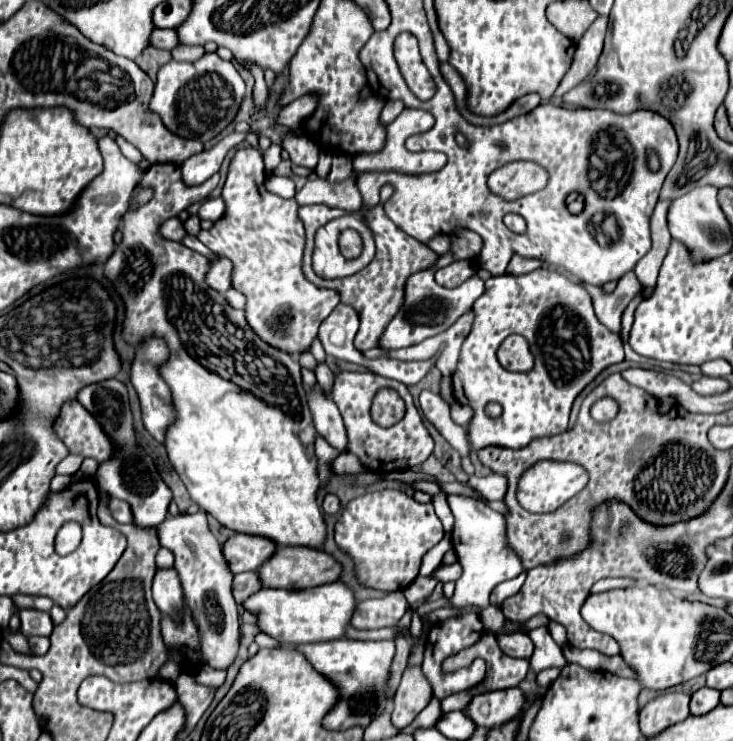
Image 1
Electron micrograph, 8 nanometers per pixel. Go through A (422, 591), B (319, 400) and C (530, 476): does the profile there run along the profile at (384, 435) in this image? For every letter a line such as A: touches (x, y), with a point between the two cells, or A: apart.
A: apart
B: touches (342, 420)
C: apart

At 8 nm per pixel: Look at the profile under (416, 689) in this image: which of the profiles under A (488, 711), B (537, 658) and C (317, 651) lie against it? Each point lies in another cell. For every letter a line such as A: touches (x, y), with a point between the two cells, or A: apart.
A: apart
B: apart
C: touches (392, 704)

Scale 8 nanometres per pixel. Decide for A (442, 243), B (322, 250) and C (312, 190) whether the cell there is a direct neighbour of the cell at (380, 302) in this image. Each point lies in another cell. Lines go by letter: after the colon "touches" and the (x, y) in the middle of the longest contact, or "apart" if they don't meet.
A: touches (432, 249)
B: touches (355, 272)
C: touches (327, 205)

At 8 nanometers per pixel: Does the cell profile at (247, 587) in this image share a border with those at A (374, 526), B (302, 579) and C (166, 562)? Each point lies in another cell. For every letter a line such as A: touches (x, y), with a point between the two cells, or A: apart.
A: apart
B: touches (260, 579)
C: apart

